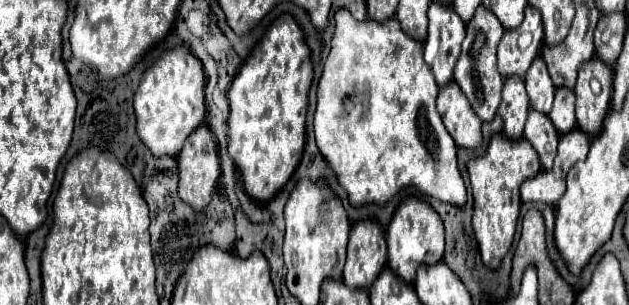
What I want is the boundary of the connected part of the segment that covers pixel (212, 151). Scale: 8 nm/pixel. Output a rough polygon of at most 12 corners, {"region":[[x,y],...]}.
{"region":[[197,127],[177,155],[179,197],[203,211],[221,175],[217,143]]}

